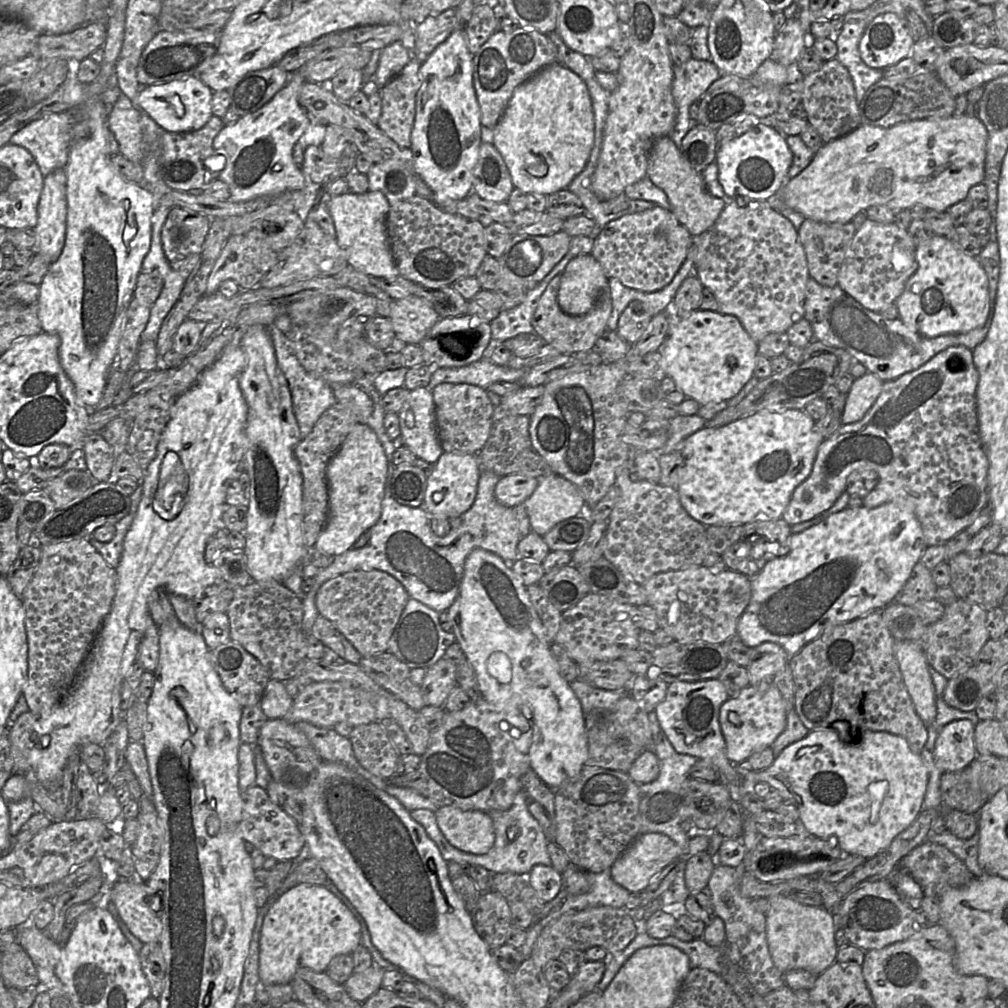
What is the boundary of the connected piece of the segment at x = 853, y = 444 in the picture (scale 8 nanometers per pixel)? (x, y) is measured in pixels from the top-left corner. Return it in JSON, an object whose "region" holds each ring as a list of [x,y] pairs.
{"region":[[[964,346],[949,347],[918,369],[884,382],[876,402],[860,421],[842,424],[823,440],[811,473],[793,491],[781,518],[792,526],[816,517],[846,491],[852,472],[870,469],[877,472],[878,482],[863,498],[863,506],[874,508],[885,503],[898,503],[914,513],[927,546],[946,543],[965,530],[989,503],[989,461],[978,429],[978,384],[979,373],[973,351]]]}

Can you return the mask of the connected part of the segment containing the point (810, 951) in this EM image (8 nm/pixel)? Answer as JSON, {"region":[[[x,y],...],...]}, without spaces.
{"region":[[[777,895],[769,898],[770,908],[766,914],[766,936],[768,948],[774,965],[782,973],[794,969],[807,970],[816,975],[823,973],[836,962],[838,947],[835,943],[836,926],[833,915],[824,907],[803,905],[788,895]]]}

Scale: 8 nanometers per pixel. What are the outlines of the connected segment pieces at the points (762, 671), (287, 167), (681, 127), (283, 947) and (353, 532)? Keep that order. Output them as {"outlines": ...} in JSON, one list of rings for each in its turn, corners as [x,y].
{"outlines":[[[[767,641],[752,648],[752,658],[746,667],[750,685],[756,685],[763,680],[773,680],[787,665],[789,658],[783,647],[775,642]]],[[[298,72],[291,73],[285,86],[267,104],[234,124],[224,124],[214,138],[212,157],[225,157],[225,166],[217,179],[228,185],[232,202],[272,197],[308,186],[305,175],[292,158],[293,146],[310,125],[310,118],[299,103],[304,82]]],[[[692,57],[681,66],[674,66],[672,96],[677,108],[677,117],[668,136],[678,149],[693,126],[693,119],[689,115],[691,104],[700,99],[710,85],[722,75],[727,74],[723,74],[711,60]]],[[[298,883],[282,894],[264,917],[259,941],[260,983],[290,983],[300,968],[325,972],[335,956],[352,954],[360,944],[358,920],[327,887]]],[[[357,423],[346,436],[326,469],[328,518],[313,546],[320,553],[336,556],[354,547],[354,543],[380,519],[388,461],[376,433]]]]}

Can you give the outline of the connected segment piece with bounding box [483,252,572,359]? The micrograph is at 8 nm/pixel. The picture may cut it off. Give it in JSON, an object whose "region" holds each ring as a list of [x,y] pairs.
{"region":[[[567,252],[547,276],[526,295],[520,304],[513,308],[502,310],[490,322],[491,339],[484,351],[483,359],[489,359],[495,348],[519,334],[530,333],[537,335],[533,328],[533,317],[537,310],[540,297],[550,281],[564,271],[570,260],[572,260],[572,255]]]}

